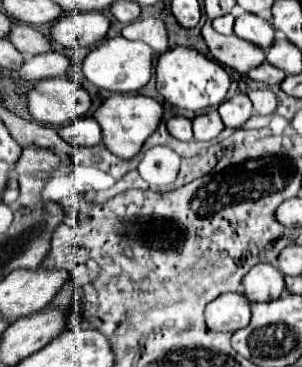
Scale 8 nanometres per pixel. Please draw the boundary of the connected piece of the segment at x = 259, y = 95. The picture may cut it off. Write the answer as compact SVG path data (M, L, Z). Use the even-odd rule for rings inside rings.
M269 88L253 90L253 92L249 92L249 98L251 98L257 114L273 114L277 108L277 96Z

